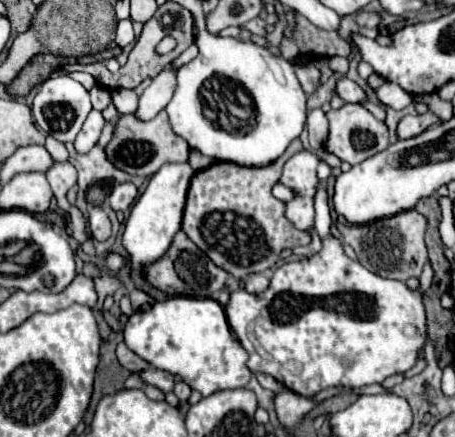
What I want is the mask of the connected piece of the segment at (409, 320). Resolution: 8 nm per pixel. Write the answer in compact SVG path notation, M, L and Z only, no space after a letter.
M321 161L317 169L319 191L315 203L315 229L323 239L323 249L309 259L291 261L275 269L269 289L259 295L251 295L247 291L233 291L231 301L225 307L225 315L231 329L249 353L247 367L253 373L265 373L275 377L279 383L287 385L287 389L303 397L311 397L329 387L361 389L365 385L383 383L389 375L409 371L415 365L419 351L427 341L427 317L423 307L423 295L433 282L432 267L427 263L419 278L419 287L409 289L405 281L379 277L365 269L359 261L349 259L343 253L343 245L339 243L339 239L331 235L331 215L327 201L329 173L329 165Z

